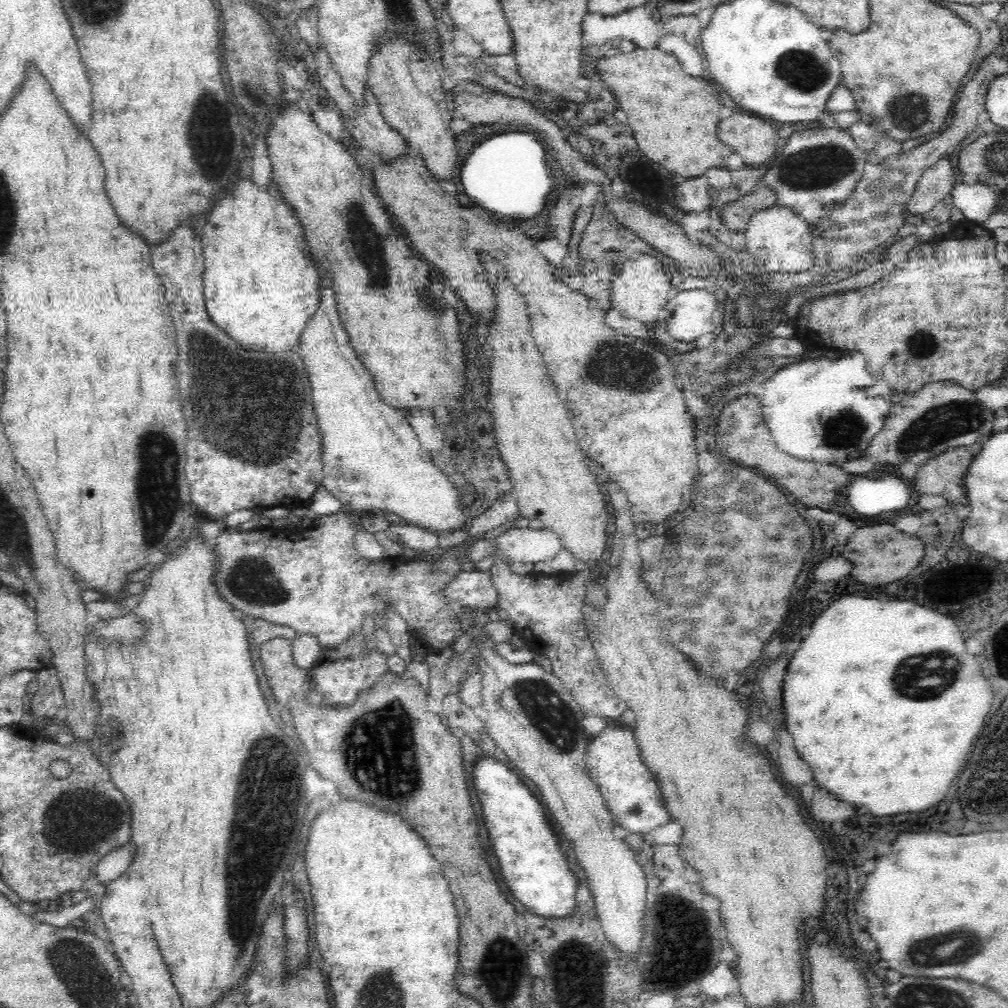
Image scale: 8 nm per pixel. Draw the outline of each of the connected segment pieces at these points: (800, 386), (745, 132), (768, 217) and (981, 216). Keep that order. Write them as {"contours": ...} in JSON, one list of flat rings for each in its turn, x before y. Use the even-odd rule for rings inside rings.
{"contours":[[[860,354,838,360,820,358,816,364,804,362,802,360,775,372,765,380,764,391,759,396,763,418,772,432,776,446,786,454,796,456,798,460,826,462,838,467,850,460,863,458,866,448,870,446,868,442,872,442,872,438,882,430,886,414,897,400,896,396,892,396,884,380,876,380,866,374,864,358]],[[734,112,732,118,720,122,718,138,739,154,744,165,750,168,756,168,762,162,771,162,778,154,774,128,760,118,742,113]],[[774,205,756,211,747,223,745,251,749,257,754,257,754,266,767,277,786,272,804,272,812,266,812,226,804,218,796,214,795,210,787,206]],[[967,180,956,182,950,195,966,220,982,226,994,212,1000,193,988,184]]]}

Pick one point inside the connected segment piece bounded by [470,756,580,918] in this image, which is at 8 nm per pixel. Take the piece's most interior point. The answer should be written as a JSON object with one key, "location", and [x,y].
{"location":[536,871]}

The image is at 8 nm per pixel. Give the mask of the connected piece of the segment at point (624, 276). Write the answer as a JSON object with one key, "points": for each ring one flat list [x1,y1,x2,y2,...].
{"points":[[640,254,637,258,626,260,612,281,611,288,612,308,624,318,638,320,646,327,663,319,664,308,674,292,672,278,665,271,663,262,648,254]]}

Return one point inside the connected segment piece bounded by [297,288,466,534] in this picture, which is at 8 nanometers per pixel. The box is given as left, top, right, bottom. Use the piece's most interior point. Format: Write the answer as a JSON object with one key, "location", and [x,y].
{"location":[373,463]}

